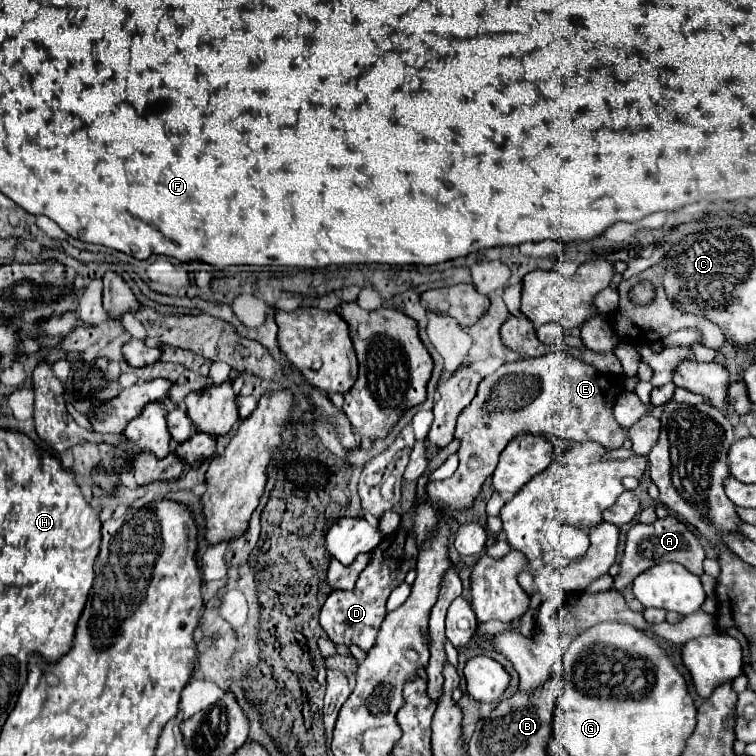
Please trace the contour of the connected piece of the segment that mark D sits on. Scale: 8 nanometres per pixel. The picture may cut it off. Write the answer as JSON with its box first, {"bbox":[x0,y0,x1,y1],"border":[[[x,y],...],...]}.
{"bbox":[320,472,428,650],"border":[[[424,472],[422,478],[418,480],[416,486],[416,500],[412,504],[412,508],[402,516],[402,524],[396,532],[392,532],[390,536],[386,536],[382,540],[380,546],[376,546],[370,552],[370,564],[366,566],[366,570],[360,574],[356,588],[354,590],[334,590],[322,610],[320,610],[320,624],[324,628],[324,632],[328,634],[328,638],[334,644],[340,646],[360,646],[362,650],[370,650],[376,644],[376,636],[380,630],[382,620],[386,618],[386,600],[390,596],[390,592],[404,582],[406,572],[412,570],[416,566],[416,558],[418,558],[418,544],[416,544],[416,534],[414,534],[414,510],[418,504],[426,502],[426,486],[428,482],[428,473]]]}

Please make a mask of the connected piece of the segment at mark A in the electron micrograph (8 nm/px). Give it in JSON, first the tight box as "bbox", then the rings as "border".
{"bbox":[614,516,704,590],"border":[[[666,516],[660,518],[652,524],[634,524],[628,534],[626,534],[626,550],[620,562],[620,574],[614,578],[614,590],[622,590],[626,584],[630,584],[638,574],[644,570],[652,568],[654,564],[662,562],[678,562],[692,570],[692,574],[700,576],[702,562],[704,562],[704,550],[698,542],[698,538],[676,518],[676,516]]]}

